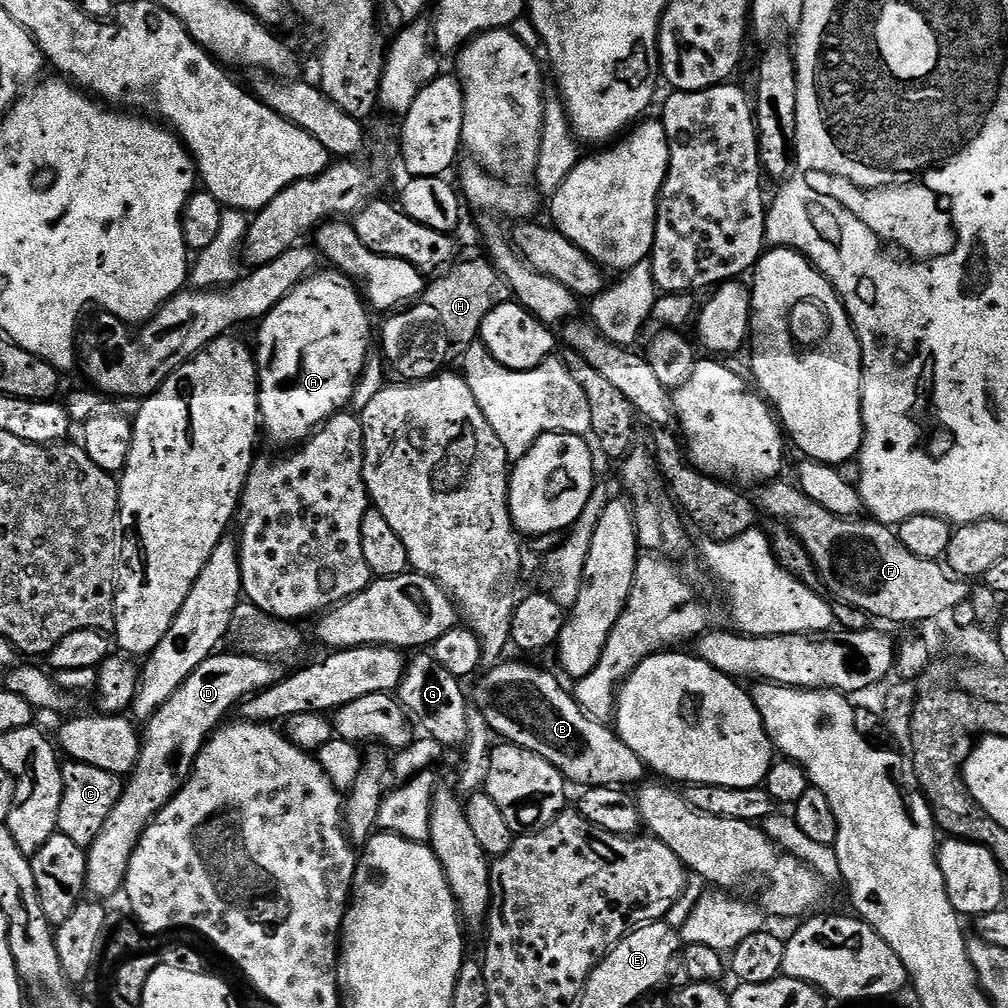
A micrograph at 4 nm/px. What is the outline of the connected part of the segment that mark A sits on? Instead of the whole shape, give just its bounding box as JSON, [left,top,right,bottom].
[254,270,370,446]

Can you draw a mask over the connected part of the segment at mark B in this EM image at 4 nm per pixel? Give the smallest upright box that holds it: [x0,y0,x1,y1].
[474,662,646,788]

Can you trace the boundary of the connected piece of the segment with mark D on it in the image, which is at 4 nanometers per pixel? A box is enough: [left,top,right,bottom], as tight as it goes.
[86,652,285,898]

